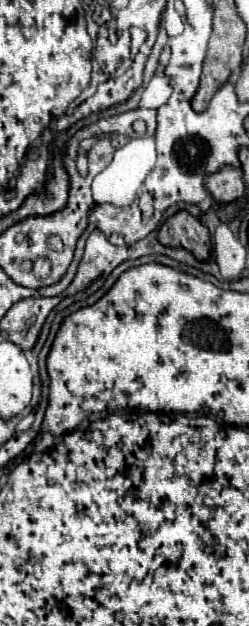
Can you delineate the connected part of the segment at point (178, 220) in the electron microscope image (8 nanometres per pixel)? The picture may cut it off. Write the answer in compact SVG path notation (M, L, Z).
M178 212L168 218L160 232L158 240L168 248L184 248L196 256L196 260L206 260L210 256L210 234L208 228L188 212Z

